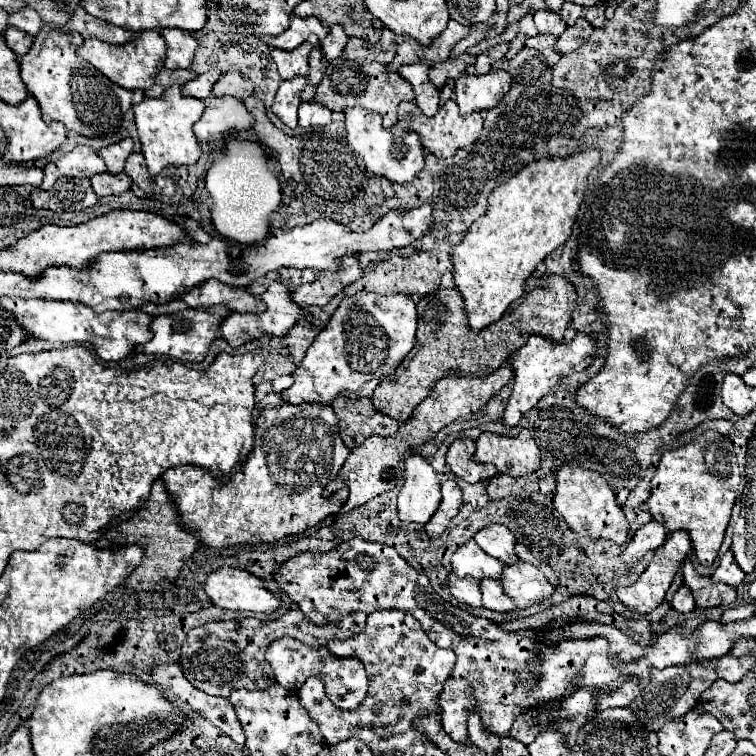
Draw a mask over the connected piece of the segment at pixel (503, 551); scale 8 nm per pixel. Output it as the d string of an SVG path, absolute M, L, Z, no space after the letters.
M487 526L477 532L475 542L481 550L489 552L489 556L499 558L503 564L517 564L519 558L515 554L515 536L505 526Z

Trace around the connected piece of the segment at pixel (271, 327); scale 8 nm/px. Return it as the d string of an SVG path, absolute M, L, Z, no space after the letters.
M273 282L267 292L261 296L261 300L267 304L267 310L263 314L233 314L229 316L223 324L221 324L221 334L223 338L233 346L233 348L239 348L243 346L245 342L251 342L255 338L261 338L261 336L287 336L287 332L297 324L297 320L301 318L303 310L293 304L291 300L291 288L281 284L281 282Z

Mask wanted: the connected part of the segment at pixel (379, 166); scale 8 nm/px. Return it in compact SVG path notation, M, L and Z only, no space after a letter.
M349 108L345 110L347 124L347 142L349 146L365 160L367 170L373 176L385 176L391 182L409 182L423 168L423 146L415 132L407 132L399 126L383 128L381 116L377 112L365 108Z

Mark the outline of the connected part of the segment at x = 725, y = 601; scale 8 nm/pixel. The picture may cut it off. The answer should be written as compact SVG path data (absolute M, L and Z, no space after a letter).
M689 560L683 564L683 584L693 592L697 608L713 608L713 606L731 606L737 598L735 588L725 584L713 584L711 578L703 578L695 572Z

